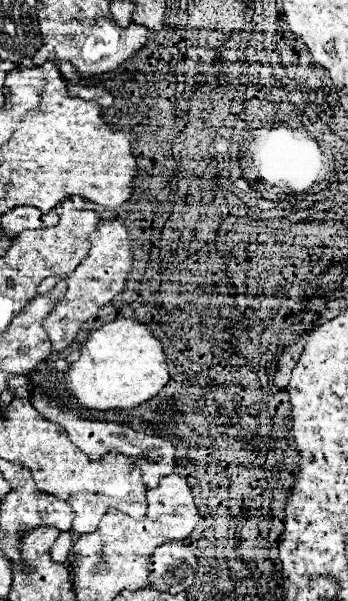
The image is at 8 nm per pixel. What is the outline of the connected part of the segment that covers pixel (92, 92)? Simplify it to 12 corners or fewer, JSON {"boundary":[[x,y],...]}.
{"boundary":[[68,82],[68,94],[112,106],[112,94],[104,86],[80,86]]}

